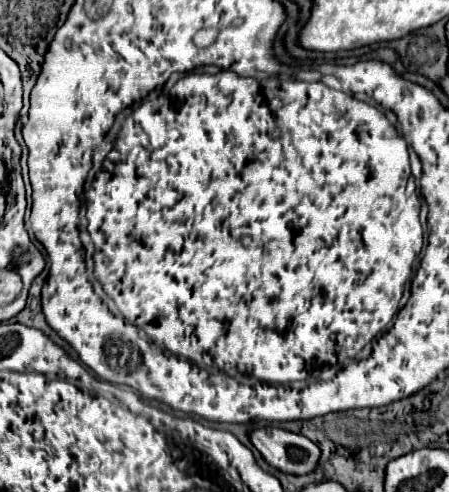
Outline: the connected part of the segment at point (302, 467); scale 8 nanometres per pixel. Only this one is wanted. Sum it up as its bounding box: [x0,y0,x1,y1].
[251,428,321,476]

